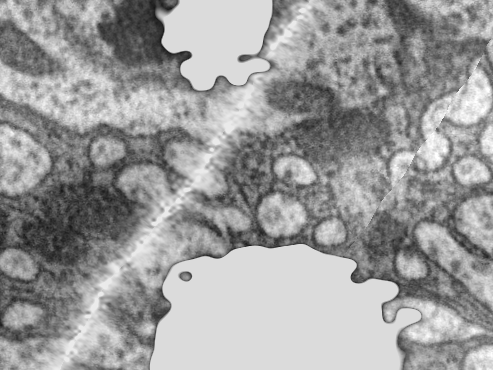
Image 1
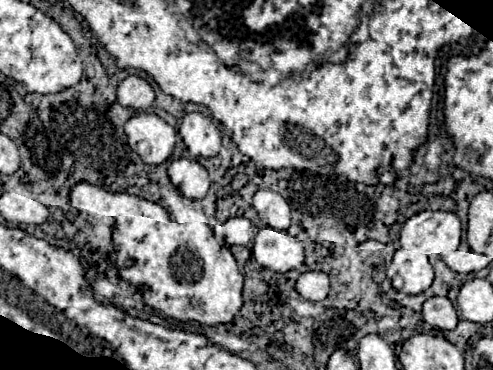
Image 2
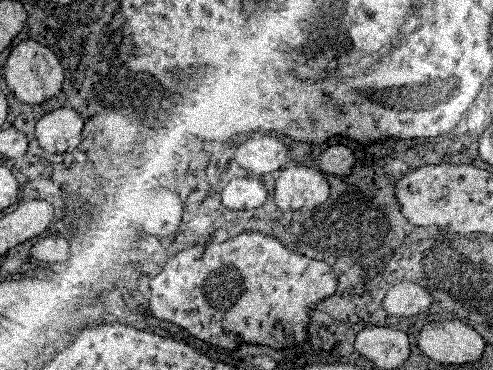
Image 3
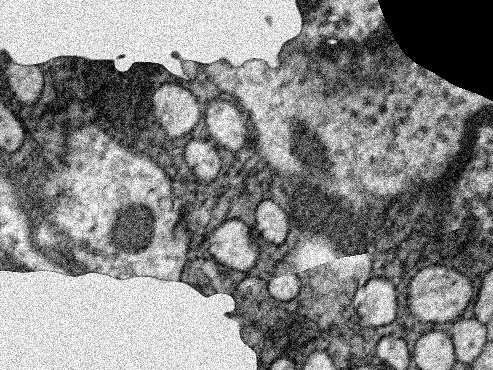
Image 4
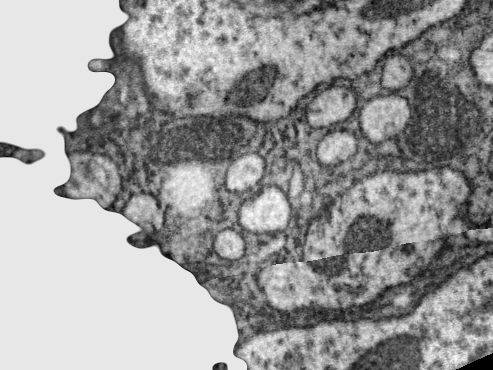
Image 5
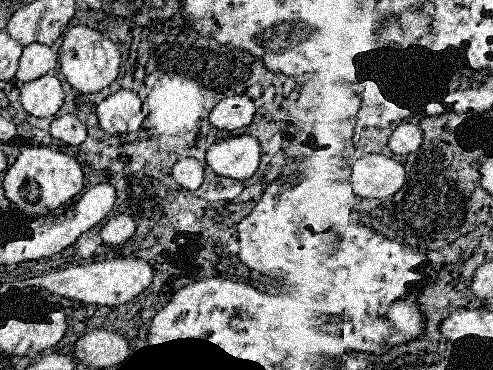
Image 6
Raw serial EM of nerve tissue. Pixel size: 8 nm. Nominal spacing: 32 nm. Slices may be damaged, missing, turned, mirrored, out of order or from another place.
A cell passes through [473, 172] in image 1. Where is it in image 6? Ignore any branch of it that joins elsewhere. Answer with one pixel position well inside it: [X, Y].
[67, 128]

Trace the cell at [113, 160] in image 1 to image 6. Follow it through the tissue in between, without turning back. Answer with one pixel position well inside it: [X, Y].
[407, 137]

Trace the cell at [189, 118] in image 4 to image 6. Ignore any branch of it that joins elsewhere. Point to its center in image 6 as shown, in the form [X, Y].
[375, 177]

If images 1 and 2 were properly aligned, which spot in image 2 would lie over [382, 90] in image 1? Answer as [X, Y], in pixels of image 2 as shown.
[387, 178]

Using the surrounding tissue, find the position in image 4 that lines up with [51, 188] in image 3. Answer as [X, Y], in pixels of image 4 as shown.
[333, 340]

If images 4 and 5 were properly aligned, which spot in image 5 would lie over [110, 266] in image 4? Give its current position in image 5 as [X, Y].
[328, 293]

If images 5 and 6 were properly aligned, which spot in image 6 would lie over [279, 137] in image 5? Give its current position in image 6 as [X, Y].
[279, 96]

